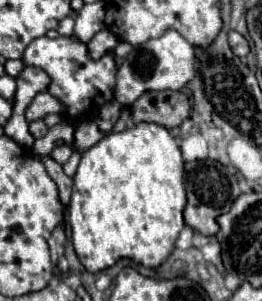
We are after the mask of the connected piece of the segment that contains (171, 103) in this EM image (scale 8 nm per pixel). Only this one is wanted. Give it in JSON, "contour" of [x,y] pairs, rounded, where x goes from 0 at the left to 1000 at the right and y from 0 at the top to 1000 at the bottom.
{"contour":[[[557,306],[496,352],[496,365],[519,405],[588,405],[664,432],[725,385],[725,332],[702,306]]]}

